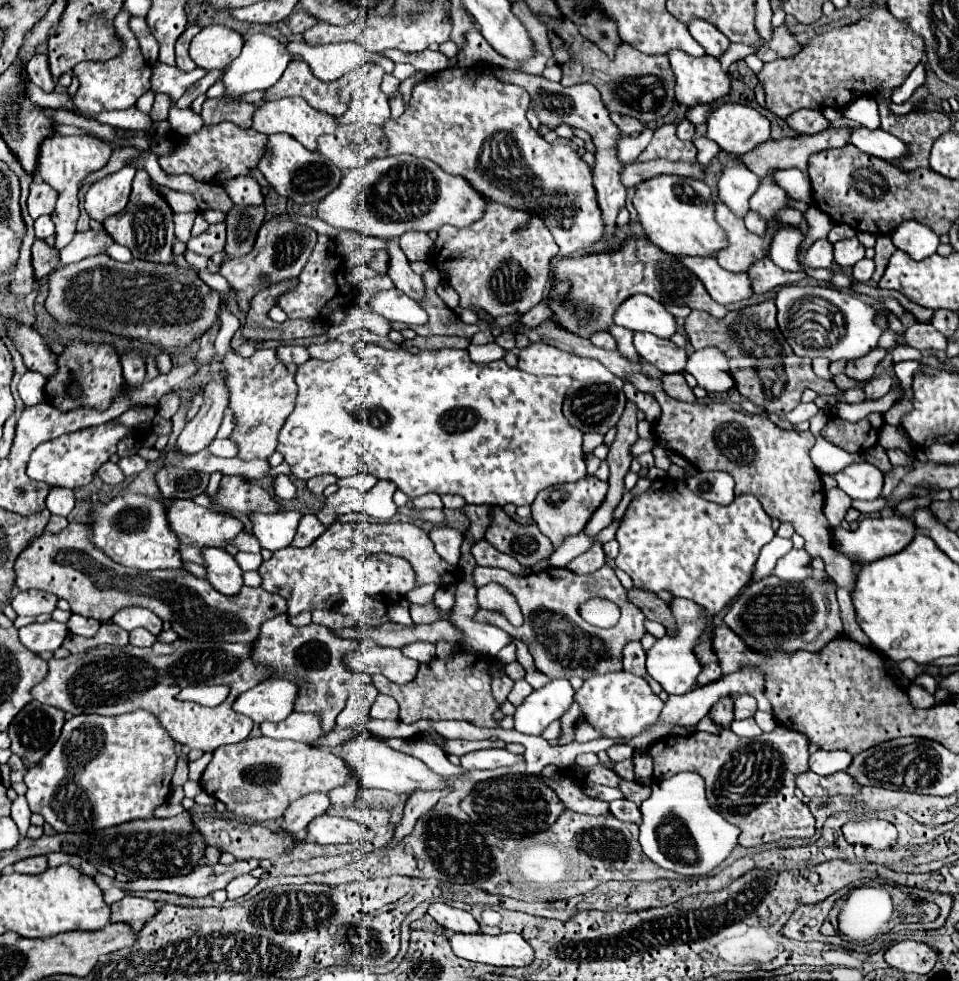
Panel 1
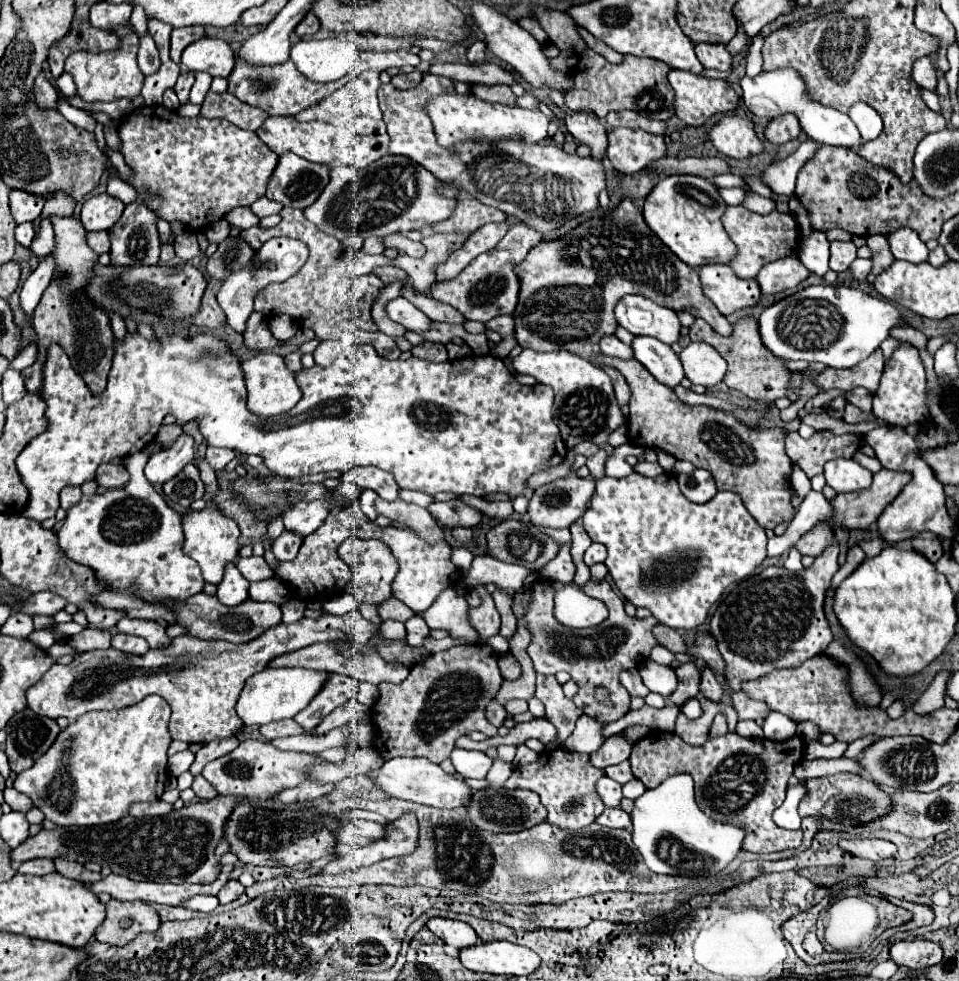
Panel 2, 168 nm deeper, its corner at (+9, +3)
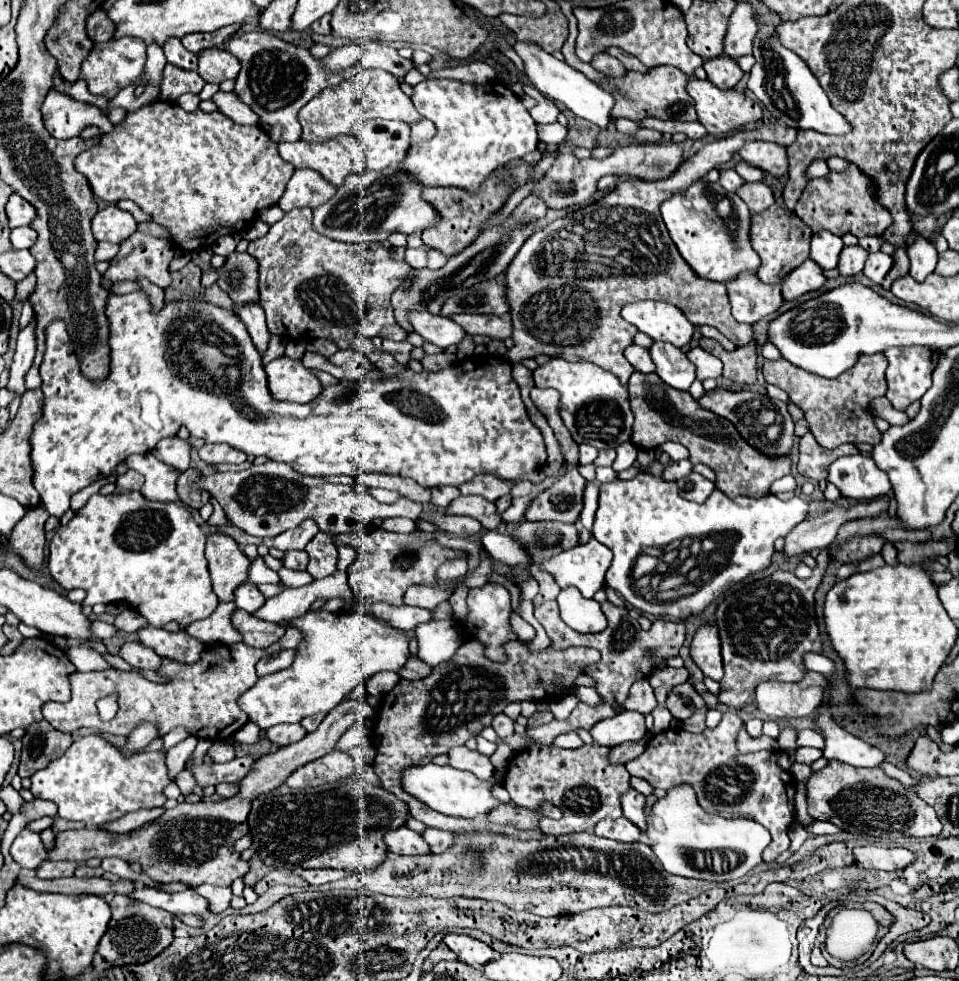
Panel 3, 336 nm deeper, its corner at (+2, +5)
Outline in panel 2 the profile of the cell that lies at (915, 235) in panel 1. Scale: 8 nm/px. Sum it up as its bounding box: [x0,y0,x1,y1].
[889,227,929,263]

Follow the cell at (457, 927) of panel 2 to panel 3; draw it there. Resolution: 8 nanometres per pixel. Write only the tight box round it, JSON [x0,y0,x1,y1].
[444,933,500,965]

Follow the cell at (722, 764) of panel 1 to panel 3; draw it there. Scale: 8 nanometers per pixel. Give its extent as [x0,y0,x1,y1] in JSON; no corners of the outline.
[626,711,796,861]

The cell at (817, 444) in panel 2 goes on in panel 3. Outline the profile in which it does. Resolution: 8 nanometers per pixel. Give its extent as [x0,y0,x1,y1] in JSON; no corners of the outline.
[798,433,858,481]

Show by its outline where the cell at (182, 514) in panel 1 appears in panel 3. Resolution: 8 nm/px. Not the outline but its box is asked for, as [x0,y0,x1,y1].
[206,533,250,601]

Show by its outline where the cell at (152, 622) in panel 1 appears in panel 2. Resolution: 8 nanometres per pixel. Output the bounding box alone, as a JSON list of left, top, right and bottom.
[117,617,171,649]

